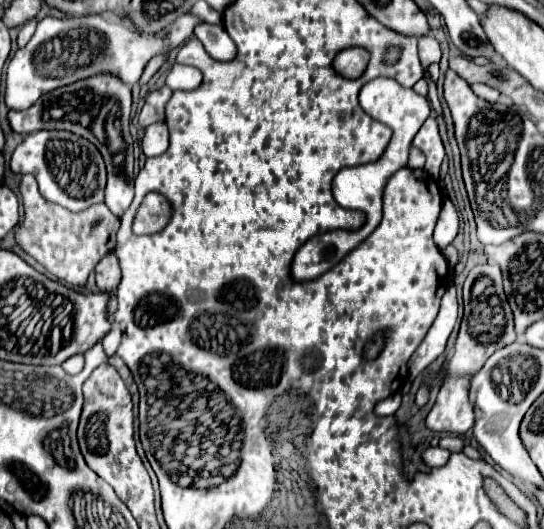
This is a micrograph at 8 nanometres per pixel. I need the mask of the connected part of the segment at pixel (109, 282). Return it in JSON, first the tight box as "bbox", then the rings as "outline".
{"bbox":[95,254,121,318],"outline":[[[107,254],[101,258],[101,262],[97,264],[95,268],[97,276],[97,286],[101,292],[109,294],[109,318],[111,314],[117,310],[117,288],[119,288],[119,282],[121,282],[121,268],[119,268],[119,262],[115,258],[115,254]]]}

